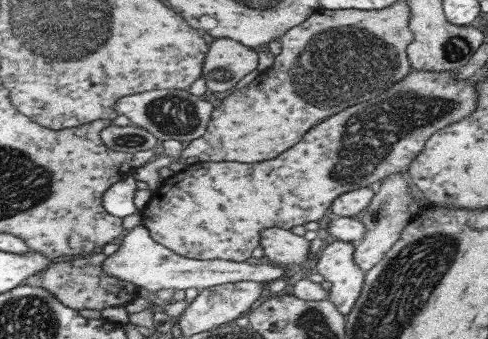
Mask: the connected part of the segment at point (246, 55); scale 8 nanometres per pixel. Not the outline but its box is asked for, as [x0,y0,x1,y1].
[204,40,259,92]

